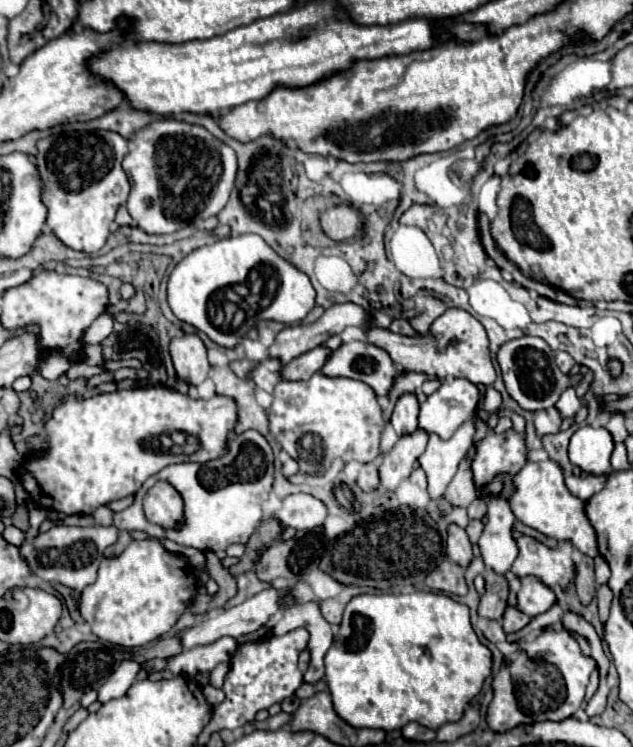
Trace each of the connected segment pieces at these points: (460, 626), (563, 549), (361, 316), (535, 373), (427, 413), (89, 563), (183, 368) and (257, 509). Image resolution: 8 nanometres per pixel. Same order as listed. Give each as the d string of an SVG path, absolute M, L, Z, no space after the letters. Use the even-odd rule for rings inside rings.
M430 591L356 595L344 609L338 637L324 655L324 667L334 709L352 727L392 731L416 721L436 731L440 725L462 717L466 703L482 689L484 679L490 675L492 653L478 641L470 625L468 607L448 595Z
M518 537L518 557L512 563L512 573L516 577L536 577L540 579L546 587L562 587L568 589L570 581L576 575L574 561L572 561L572 543L564 541L560 547L550 549L536 541L534 537Z
M336 303L336 305L328 307L318 321L308 323L308 325L304 325L304 323L292 325L292 327L280 331L276 337L276 343L270 347L270 355L280 357L282 363L290 363L298 355L304 355L306 351L326 343L332 335L340 335L344 343L354 340L366 341L366 335L362 328L368 327L368 325L370 325L370 313L364 307L360 307L356 303Z
M520 337L504 343L502 349L498 351L498 363L500 363L508 393L518 401L522 409L528 409L528 411L554 407L564 389L578 387L578 383L582 381L580 373L574 373L574 375L562 373L554 361L554 351L548 347L544 339L538 339L538 337Z
M446 379L428 395L420 405L418 427L422 431L436 433L440 439L450 439L454 431L474 415L480 401L480 389L468 379Z
M28 503L28 511L30 511L30 527L24 533L24 541L18 547L18 551L26 559L30 571L44 581L62 583L76 591L82 591L86 585L94 583L98 565L104 557L96 545L112 545L118 537L118 529L102 527L102 525L92 525L92 527L56 525L50 531L40 533L40 507L34 503Z
M196 333L172 339L170 357L174 363L176 375L186 383L200 385L208 377L210 363L206 359L206 347Z
M258 431L234 433L228 439L226 455L220 459L214 459L212 463L176 463L146 479L146 483L138 489L134 503L114 515L114 525L128 531L146 531L152 537L166 537L200 551L218 551L232 543L246 545L256 525L262 521L262 501L272 489L272 481L274 455L268 441ZM158 479L170 481L184 497L184 525L180 529L162 529L144 517L142 497Z

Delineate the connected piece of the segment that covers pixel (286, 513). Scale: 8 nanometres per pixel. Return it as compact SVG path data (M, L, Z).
M296 493L296 495L288 495L284 499L282 509L276 511L274 517L284 527L310 531L314 527L324 525L326 517L328 517L328 509L320 499L316 499L308 493Z

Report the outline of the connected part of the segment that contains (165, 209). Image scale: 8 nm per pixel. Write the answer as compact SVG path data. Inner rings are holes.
M160 119L142 127L128 141L128 157L122 161L122 169L130 179L130 197L128 197L128 213L138 223L138 227L146 233L174 233L184 229L196 221L204 221L214 217L228 203L230 191L236 181L238 163L236 153L222 141L218 141L210 131L200 125L190 125L186 121L176 119Z

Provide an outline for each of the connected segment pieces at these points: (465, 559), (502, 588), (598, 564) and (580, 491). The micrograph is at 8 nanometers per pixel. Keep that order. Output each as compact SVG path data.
M450 525L448 527L448 545L446 545L446 551L448 551L448 559L454 561L454 563L458 563L462 569L466 569L470 565L470 561L474 559L468 535L458 525Z
M486 571L484 579L486 579L486 593L480 599L478 615L486 617L486 619L500 621L504 615L504 609L506 609L508 583L504 581L504 577L494 575L492 571Z
M600 554L594 558L594 571L596 584L606 584L611 575L611 571L607 561Z
M566 475L566 487L570 489L572 495L576 495L578 499L586 501L590 499L596 491L600 491L604 487L604 477L596 477L596 475L588 475L588 477L576 477L576 475Z

